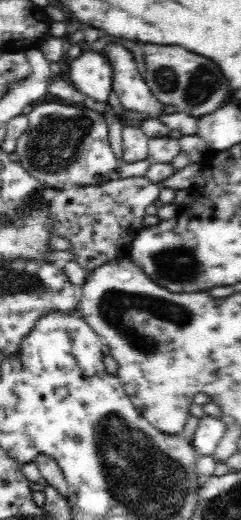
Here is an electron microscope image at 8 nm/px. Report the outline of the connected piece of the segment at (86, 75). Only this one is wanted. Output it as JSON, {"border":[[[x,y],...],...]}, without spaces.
{"border":[[[81,53],[81,57],[69,61],[67,67],[67,79],[79,93],[91,97],[97,103],[107,103],[107,97],[113,91],[113,67],[103,53]]]}

